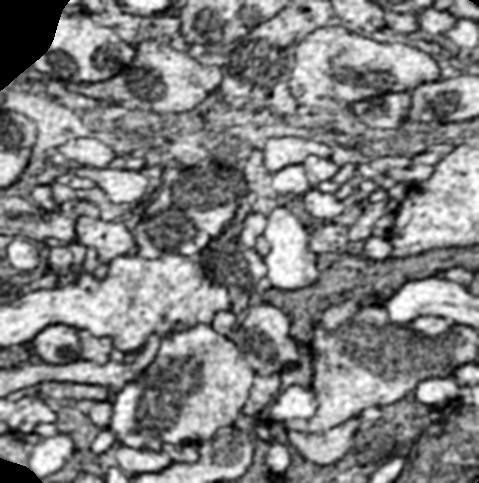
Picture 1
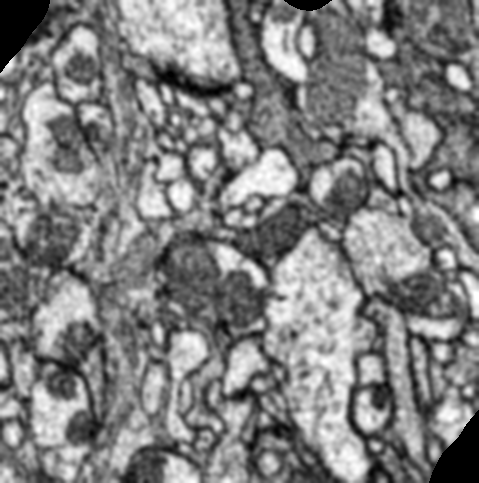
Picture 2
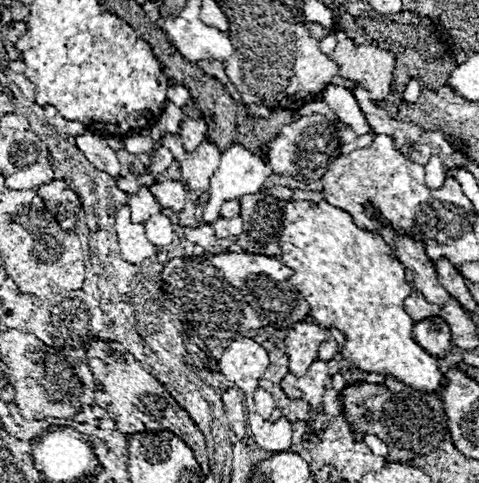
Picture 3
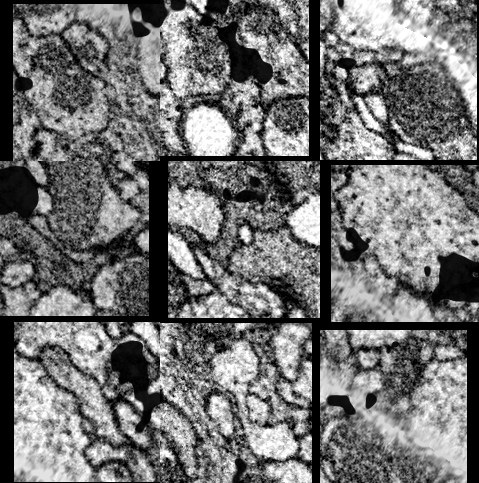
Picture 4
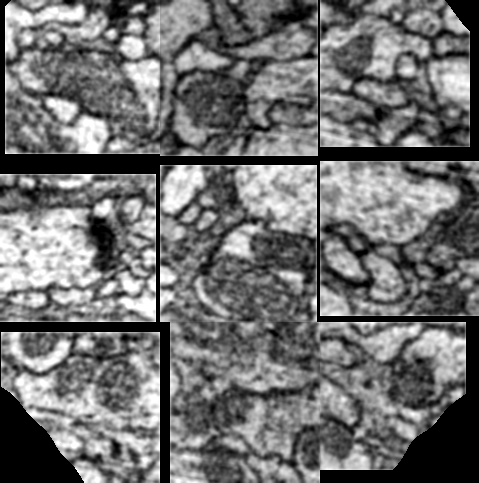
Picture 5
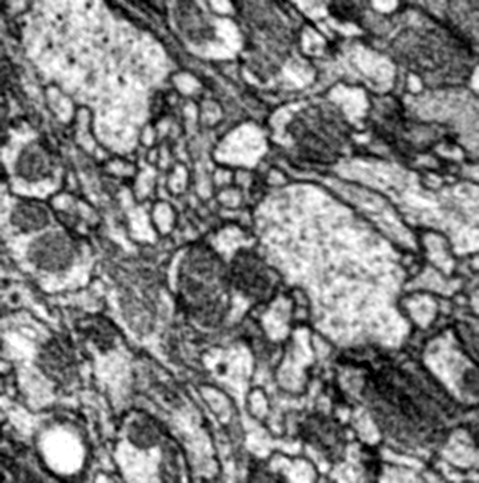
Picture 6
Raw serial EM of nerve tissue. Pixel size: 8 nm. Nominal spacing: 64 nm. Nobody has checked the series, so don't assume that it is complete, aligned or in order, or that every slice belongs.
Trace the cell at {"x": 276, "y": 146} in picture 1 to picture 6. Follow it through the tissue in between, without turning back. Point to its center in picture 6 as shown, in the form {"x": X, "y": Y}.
{"x": 139, "y": 217}

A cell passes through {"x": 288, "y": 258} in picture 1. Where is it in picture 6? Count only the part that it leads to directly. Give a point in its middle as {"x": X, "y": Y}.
{"x": 244, "y": 148}

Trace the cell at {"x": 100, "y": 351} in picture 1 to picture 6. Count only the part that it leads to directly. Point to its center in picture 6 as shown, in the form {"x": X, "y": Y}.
{"x": 429, "y": 280}

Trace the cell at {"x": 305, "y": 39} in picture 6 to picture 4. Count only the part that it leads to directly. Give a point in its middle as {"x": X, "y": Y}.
{"x": 129, "y": 189}

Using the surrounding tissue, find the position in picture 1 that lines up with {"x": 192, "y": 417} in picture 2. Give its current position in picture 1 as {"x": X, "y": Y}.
{"x": 60, "y": 188}

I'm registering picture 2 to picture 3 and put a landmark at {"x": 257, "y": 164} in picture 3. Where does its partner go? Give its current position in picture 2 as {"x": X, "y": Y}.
{"x": 298, "y": 173}

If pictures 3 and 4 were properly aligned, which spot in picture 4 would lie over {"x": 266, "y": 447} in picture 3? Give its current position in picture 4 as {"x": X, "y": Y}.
{"x": 266, "y": 454}

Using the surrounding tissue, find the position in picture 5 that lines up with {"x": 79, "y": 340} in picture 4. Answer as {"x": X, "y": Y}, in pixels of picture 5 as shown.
{"x": 300, "y": 80}

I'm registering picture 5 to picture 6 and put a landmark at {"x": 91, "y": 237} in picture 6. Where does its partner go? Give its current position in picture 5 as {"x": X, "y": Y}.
{"x": 133, "y": 344}

